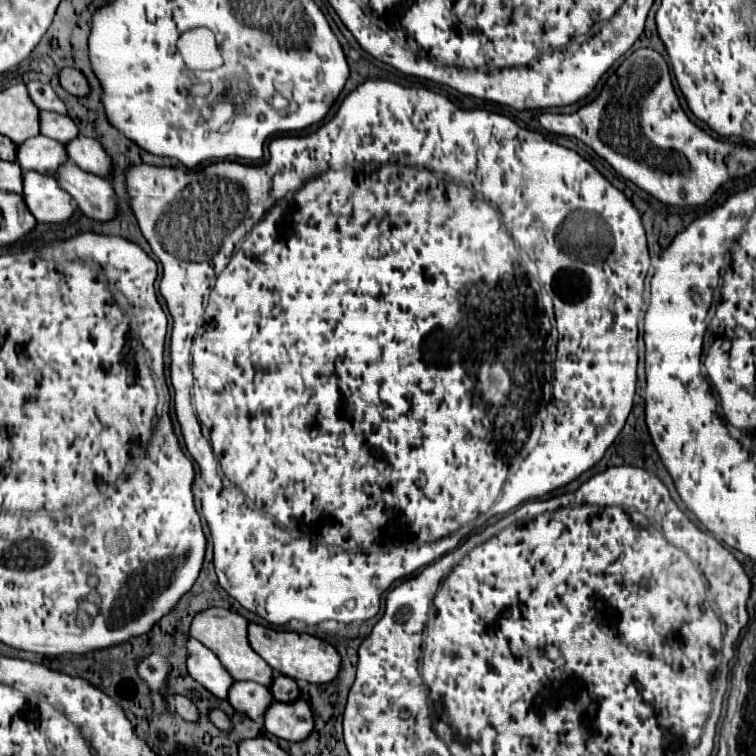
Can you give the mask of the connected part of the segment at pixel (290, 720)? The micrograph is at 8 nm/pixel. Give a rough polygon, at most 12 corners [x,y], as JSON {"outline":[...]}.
{"outline":[[274,700],[264,728],[284,740],[310,734],[312,712],[306,700]]}

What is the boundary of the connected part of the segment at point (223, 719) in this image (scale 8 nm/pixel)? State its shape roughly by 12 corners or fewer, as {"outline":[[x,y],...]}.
{"outline":[[218,708],[208,710],[208,720],[220,730],[232,728],[228,716]]}

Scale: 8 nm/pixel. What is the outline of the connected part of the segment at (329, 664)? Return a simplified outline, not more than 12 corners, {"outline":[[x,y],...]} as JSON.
{"outline":[[248,626],[252,650],[274,672],[330,682],[340,656],[310,634]]}

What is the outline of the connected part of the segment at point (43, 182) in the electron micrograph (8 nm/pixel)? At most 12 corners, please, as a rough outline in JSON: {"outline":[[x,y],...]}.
{"outline":[[24,172],[24,202],[38,222],[64,222],[72,198],[54,176]]}

